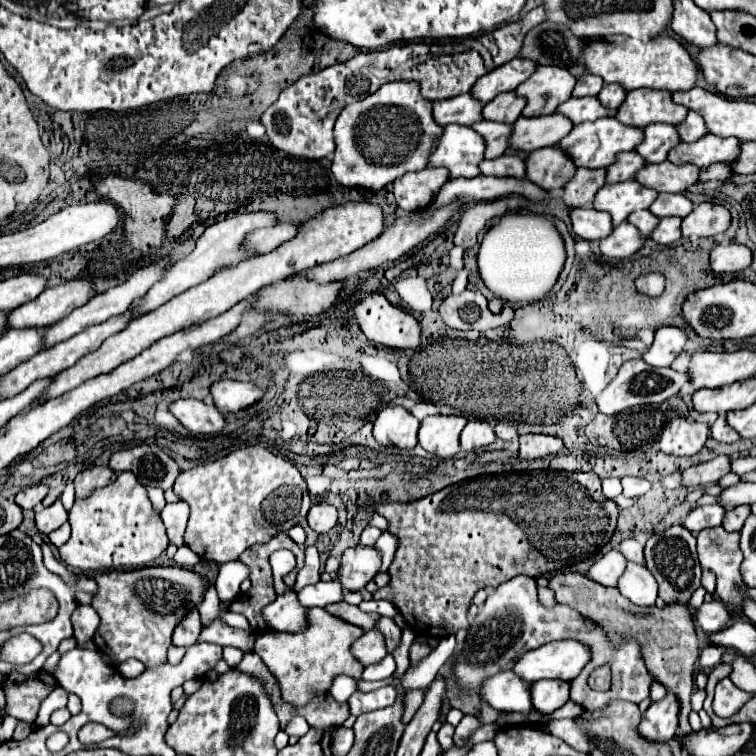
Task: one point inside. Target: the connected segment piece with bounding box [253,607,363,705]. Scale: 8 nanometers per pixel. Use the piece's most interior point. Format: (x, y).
(306, 661)

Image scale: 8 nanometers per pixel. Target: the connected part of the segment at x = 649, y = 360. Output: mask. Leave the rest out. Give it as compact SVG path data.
M661 327L655 331L655 341L643 355L643 361L651 367L669 367L683 351L687 333L679 327Z

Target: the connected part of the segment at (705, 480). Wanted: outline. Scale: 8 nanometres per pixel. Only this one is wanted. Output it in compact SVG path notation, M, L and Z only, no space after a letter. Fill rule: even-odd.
M719 455L711 461L683 469L681 483L683 487L707 487L717 483L725 473L729 473L729 457Z

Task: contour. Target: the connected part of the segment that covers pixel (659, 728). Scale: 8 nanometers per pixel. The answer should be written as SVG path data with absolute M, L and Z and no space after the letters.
M667 693L665 699L651 703L639 723L639 735L651 743L667 743L679 727L679 705L677 699Z

